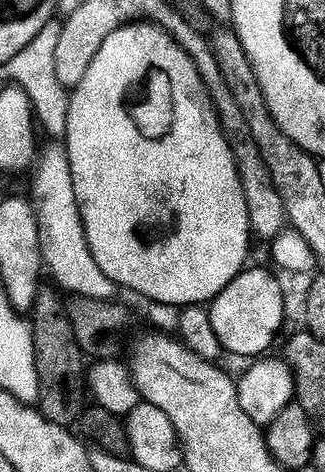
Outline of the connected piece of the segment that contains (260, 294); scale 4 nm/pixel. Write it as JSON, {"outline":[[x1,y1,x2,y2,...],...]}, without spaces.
{"outline":[[261,267,251,268,244,268,207,307,210,326,220,348,246,359,267,351,283,321,283,293,278,279]]}

